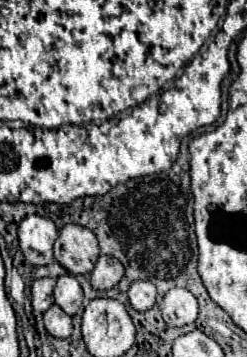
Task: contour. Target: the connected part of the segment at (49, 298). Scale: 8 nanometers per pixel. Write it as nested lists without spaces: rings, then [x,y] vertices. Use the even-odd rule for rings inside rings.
[[[42,277],[42,279],[36,279],[30,287],[32,291],[32,307],[40,313],[44,313],[50,305],[54,305],[54,295],[52,295],[52,289],[54,289],[54,279],[52,277]]]

